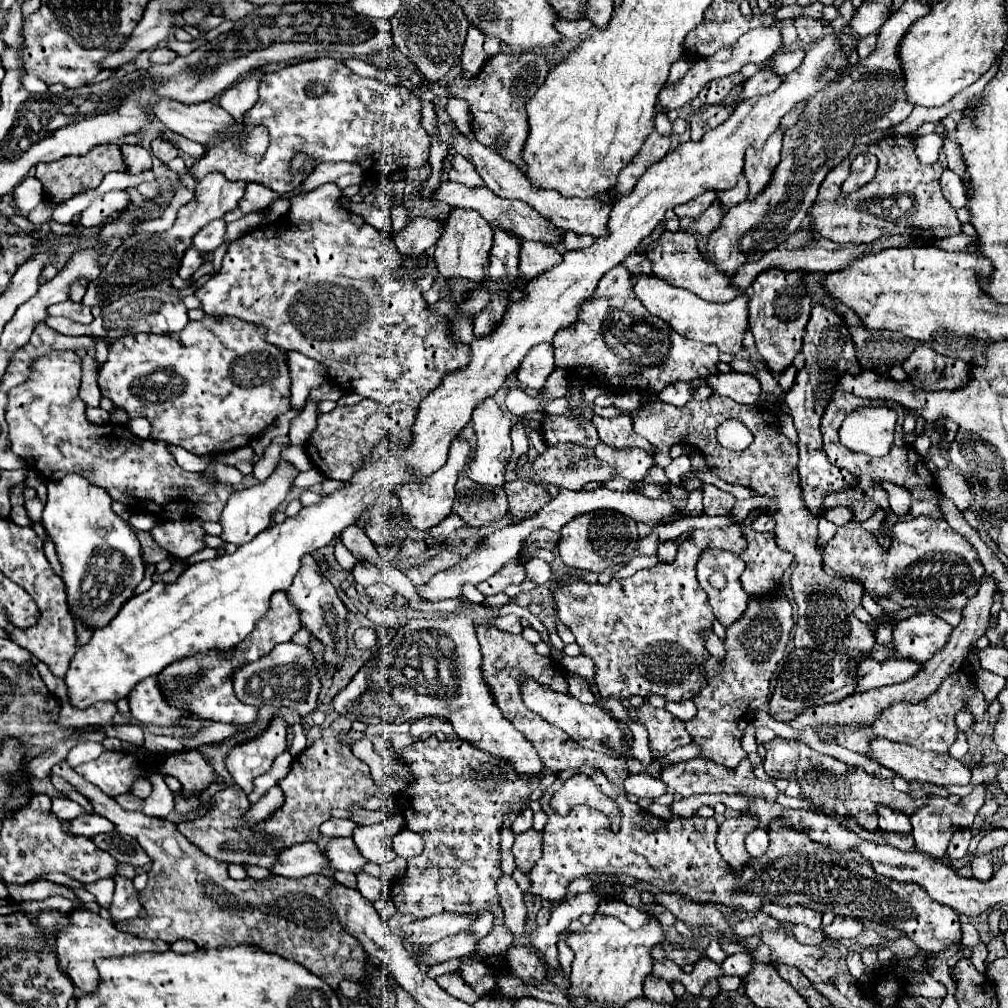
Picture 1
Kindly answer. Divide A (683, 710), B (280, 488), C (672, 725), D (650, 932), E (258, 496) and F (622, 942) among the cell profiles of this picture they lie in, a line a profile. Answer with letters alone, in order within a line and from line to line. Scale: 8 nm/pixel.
A
B E
C
D F

